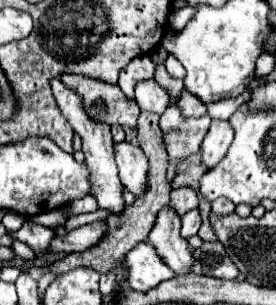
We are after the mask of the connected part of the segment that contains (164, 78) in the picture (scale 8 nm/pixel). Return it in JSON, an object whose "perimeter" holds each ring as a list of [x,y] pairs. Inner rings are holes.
{"perimeter":[[[164,64],[156,66],[154,80],[158,80],[158,84],[160,84],[162,88],[168,90],[168,94],[170,94],[171,98],[171,105],[178,101],[180,94],[182,94],[182,90],[184,90],[184,82],[178,80],[178,78],[174,78],[174,76],[170,76],[170,74],[166,72],[166,66],[164,66]]]}

